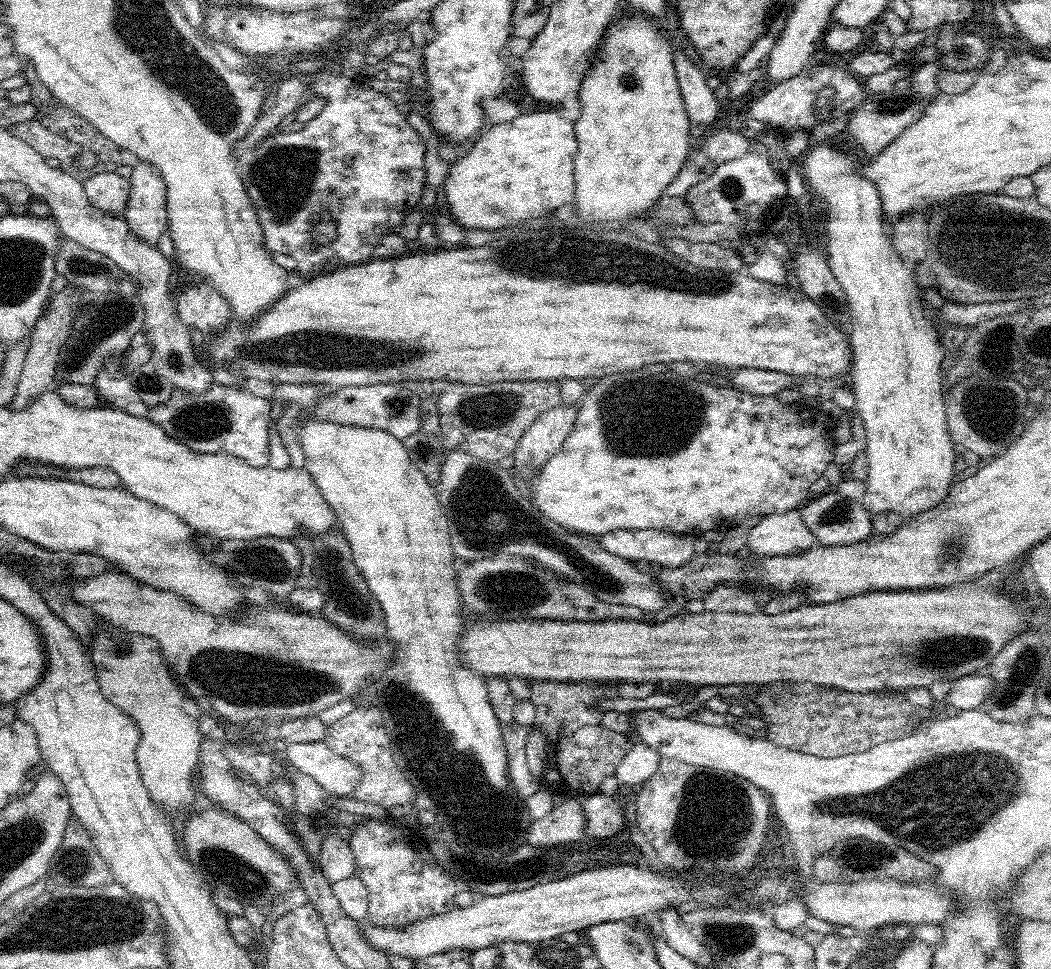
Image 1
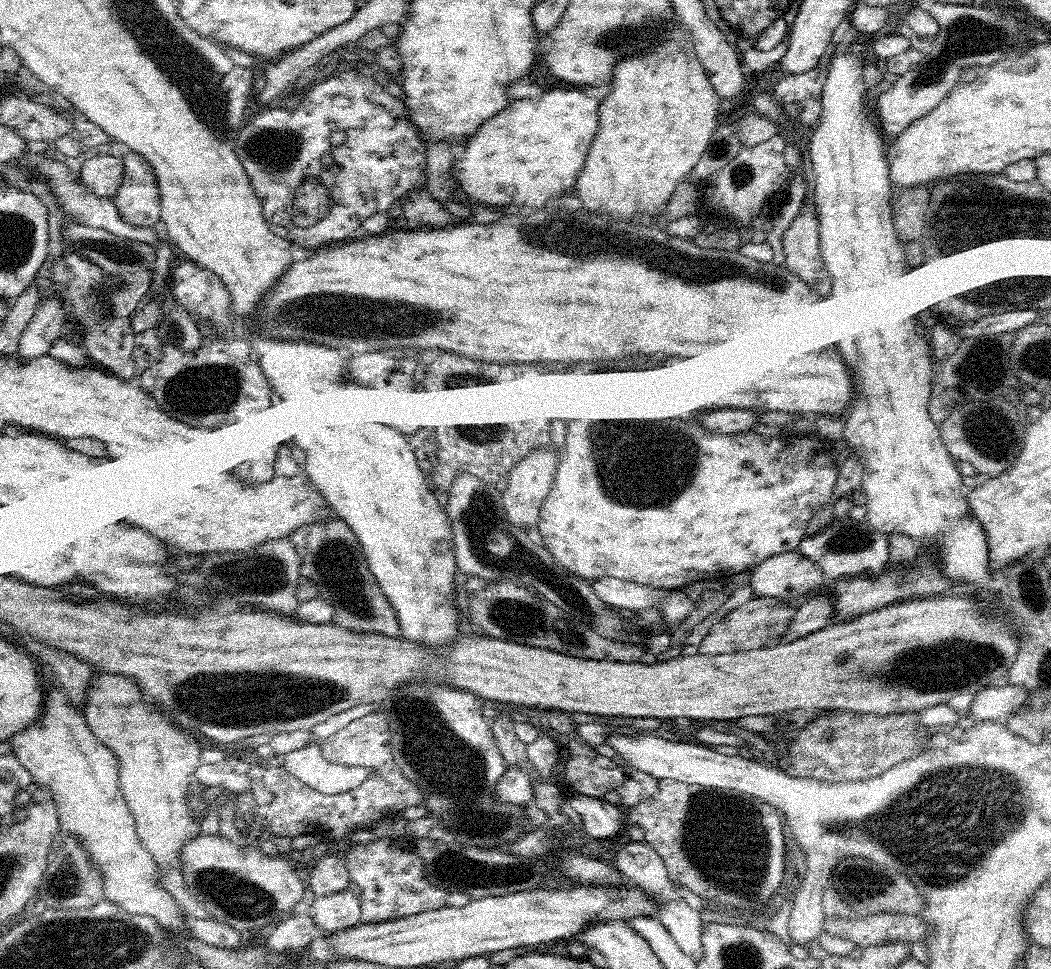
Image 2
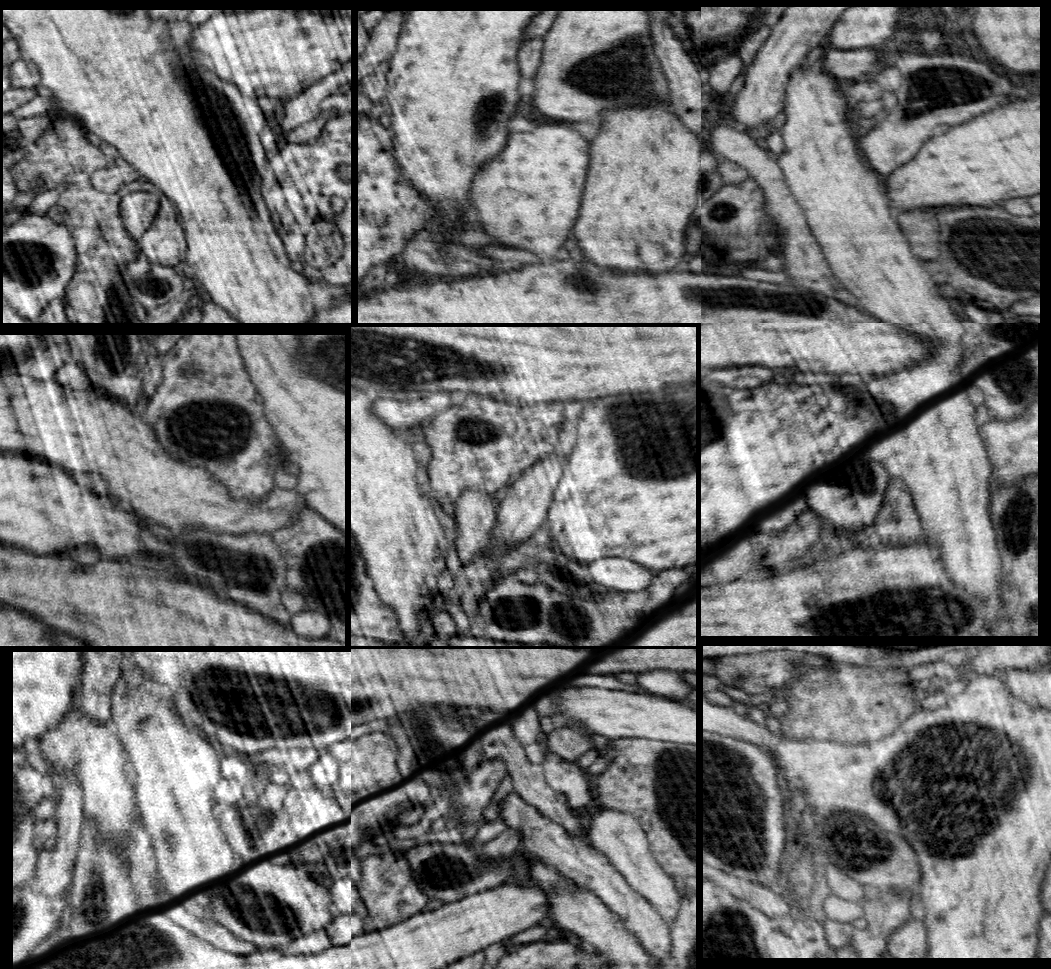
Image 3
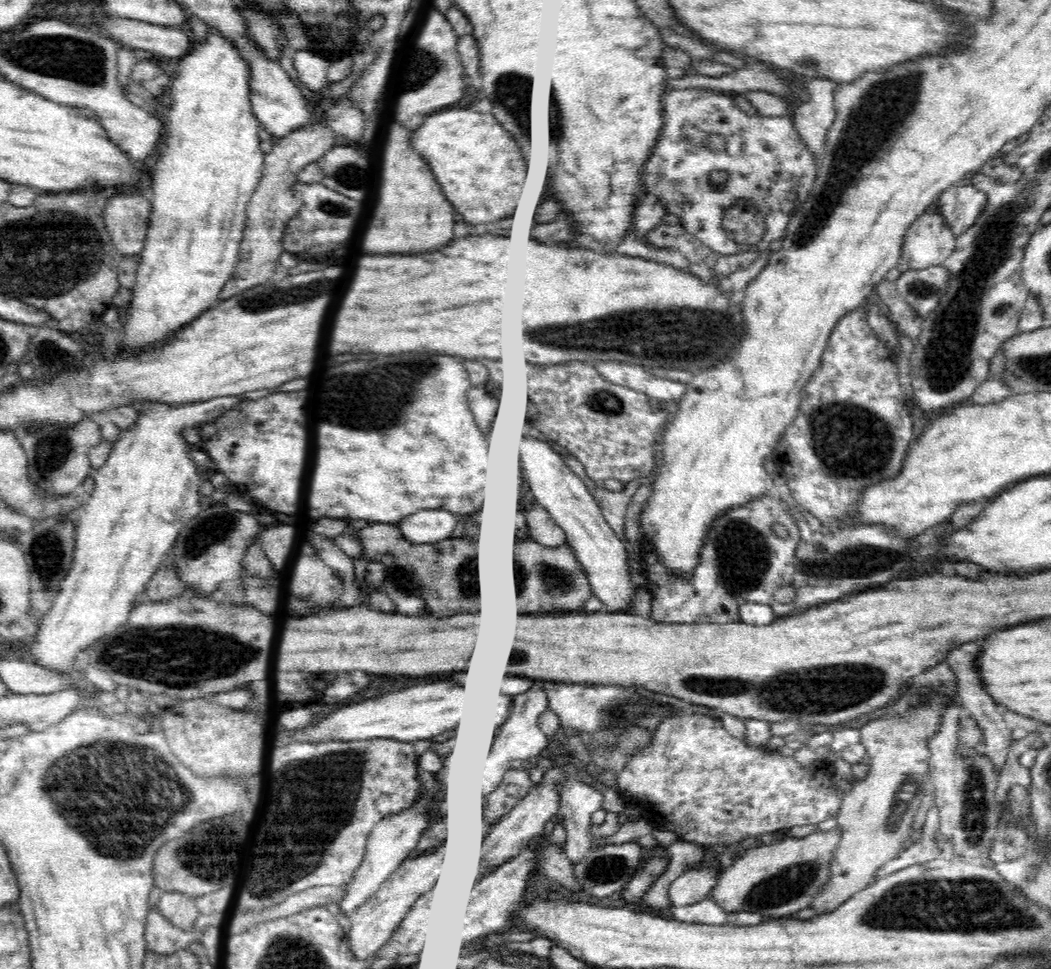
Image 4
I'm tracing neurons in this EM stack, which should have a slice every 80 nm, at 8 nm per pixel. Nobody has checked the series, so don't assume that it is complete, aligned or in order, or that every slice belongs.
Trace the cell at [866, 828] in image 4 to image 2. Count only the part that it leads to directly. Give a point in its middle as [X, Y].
[157, 762]

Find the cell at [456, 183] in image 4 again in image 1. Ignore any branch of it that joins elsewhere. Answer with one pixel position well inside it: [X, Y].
[520, 170]

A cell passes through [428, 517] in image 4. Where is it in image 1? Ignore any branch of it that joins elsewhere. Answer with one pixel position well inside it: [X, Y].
[673, 550]

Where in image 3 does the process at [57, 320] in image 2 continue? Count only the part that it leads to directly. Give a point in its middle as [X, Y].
[42, 367]

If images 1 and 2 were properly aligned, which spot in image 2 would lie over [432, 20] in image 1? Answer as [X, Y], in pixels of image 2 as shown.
[429, 0]

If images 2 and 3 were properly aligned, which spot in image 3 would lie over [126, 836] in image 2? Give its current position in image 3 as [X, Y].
[152, 864]

